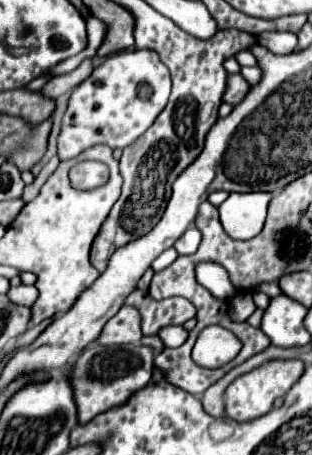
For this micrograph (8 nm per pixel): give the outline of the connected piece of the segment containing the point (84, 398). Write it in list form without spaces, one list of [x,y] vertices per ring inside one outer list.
[[[92,345],[70,365],[68,379],[78,409],[78,425],[92,421],[96,415],[128,403],[128,399],[144,389],[152,379],[154,357],[144,345]]]

